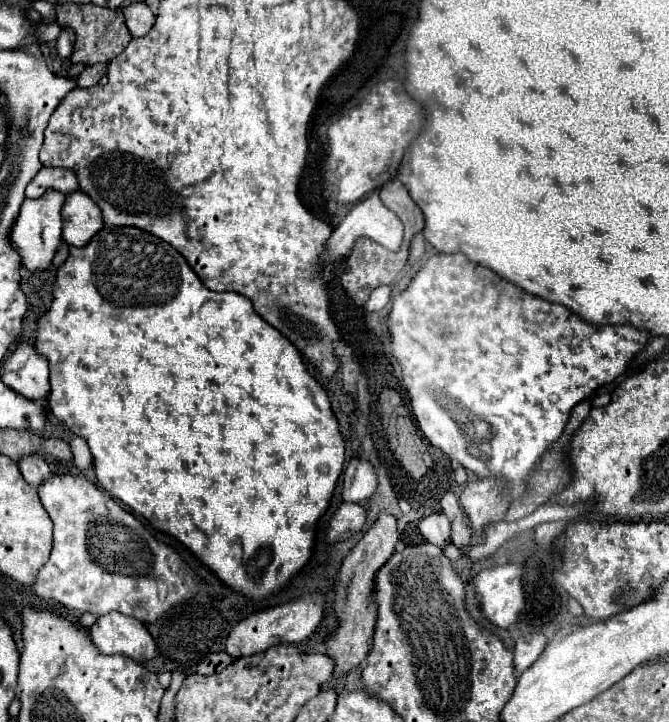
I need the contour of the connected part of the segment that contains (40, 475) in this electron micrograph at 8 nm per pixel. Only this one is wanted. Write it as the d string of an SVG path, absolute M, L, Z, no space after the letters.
M31 454L31 456L19 458L17 466L19 466L23 478L27 480L27 484L31 484L33 488L37 488L45 478L51 476L49 464L39 454Z

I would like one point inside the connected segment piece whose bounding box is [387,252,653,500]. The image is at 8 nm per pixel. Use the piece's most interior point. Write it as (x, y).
(492, 372)

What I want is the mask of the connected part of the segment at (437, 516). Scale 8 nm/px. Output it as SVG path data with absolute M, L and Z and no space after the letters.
M443 510L421 519L418 528L426 542L440 548L449 544L449 520L445 518Z

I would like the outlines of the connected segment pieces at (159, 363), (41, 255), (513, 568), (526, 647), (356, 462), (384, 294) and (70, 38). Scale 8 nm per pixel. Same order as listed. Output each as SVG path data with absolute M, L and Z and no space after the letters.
M105 228L103 232L99 232L99 236L95 236L95 240L91 240L91 244L87 244L87 248L71 248L69 252L69 258L67 262L59 268L57 272L57 282L55 282L55 290L53 290L53 304L49 308L47 314L43 314L39 318L39 324L37 324L37 342L35 342L35 348L39 354L47 356L49 360L49 370L51 370L51 394L49 394L49 408L51 412L67 424L67 428L85 438L89 448L91 448L91 454L93 454L93 466L95 466L95 474L97 474L97 480L99 484L103 486L105 492L109 492L113 498L121 500L123 504L127 504L131 510L135 510L137 514L141 514L157 532L163 532L163 534L169 534L173 536L181 546L185 546L209 572L213 572L227 588L231 588L233 592L237 592L241 598L245 600L251 600L251 602L261 602L261 600L267 600L275 594L279 594L281 590L285 590L289 586L289 582L309 564L311 556L313 556L313 548L315 548L315 532L317 532L317 524L321 520L321 516L327 512L329 504L331 504L331 498L333 498L333 492L335 492L335 486L337 486L337 480L343 472L343 462L345 462L345 442L343 442L343 436L339 432L339 424L337 424L337 418L333 416L331 412L331 404L329 404L329 398L327 398L327 392L323 390L323 386L309 374L301 354L297 352L297 348L281 336L279 330L275 330L271 324L267 324L255 310L253 310L253 304L251 300L247 300L245 296L239 296L237 292L211 292L209 288L203 286L203 282L195 276L195 272L191 270L191 266L187 264L187 260L167 242L159 240L157 236L151 236L149 232L143 232L139 228Z
M47 192L43 200L23 200L19 216L15 218L9 238L11 246L17 250L21 256L21 266L31 270L31 272L43 272L51 266L55 252L59 250L61 244L61 208L65 204L65 196L59 192Z
M521 564L481 570L473 584L483 616L497 628L509 628L525 604Z
M529 634L529 636L521 636L515 642L515 650L513 650L513 664L517 672L527 670L543 652L543 648L547 646L547 638L543 634Z
M353 458L345 470L341 496L345 502L367 502L377 488L377 474L367 458Z
M383 286L383 288L375 290L375 292L371 292L369 300L367 300L365 306L363 306L363 312L365 312L365 314L379 312L379 310L383 310L383 308L387 306L389 300L391 300L391 286Z
M63 28L57 38L57 52L63 60L67 60L67 56L71 56L73 42L75 42L75 32L71 28Z

